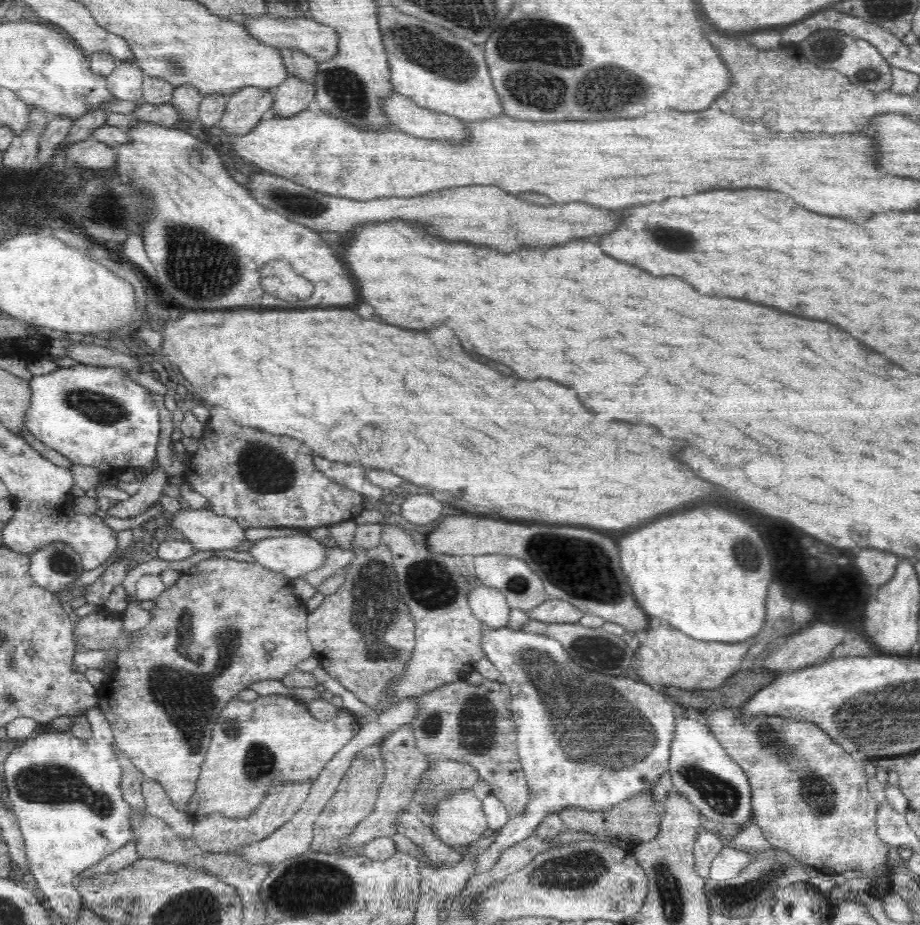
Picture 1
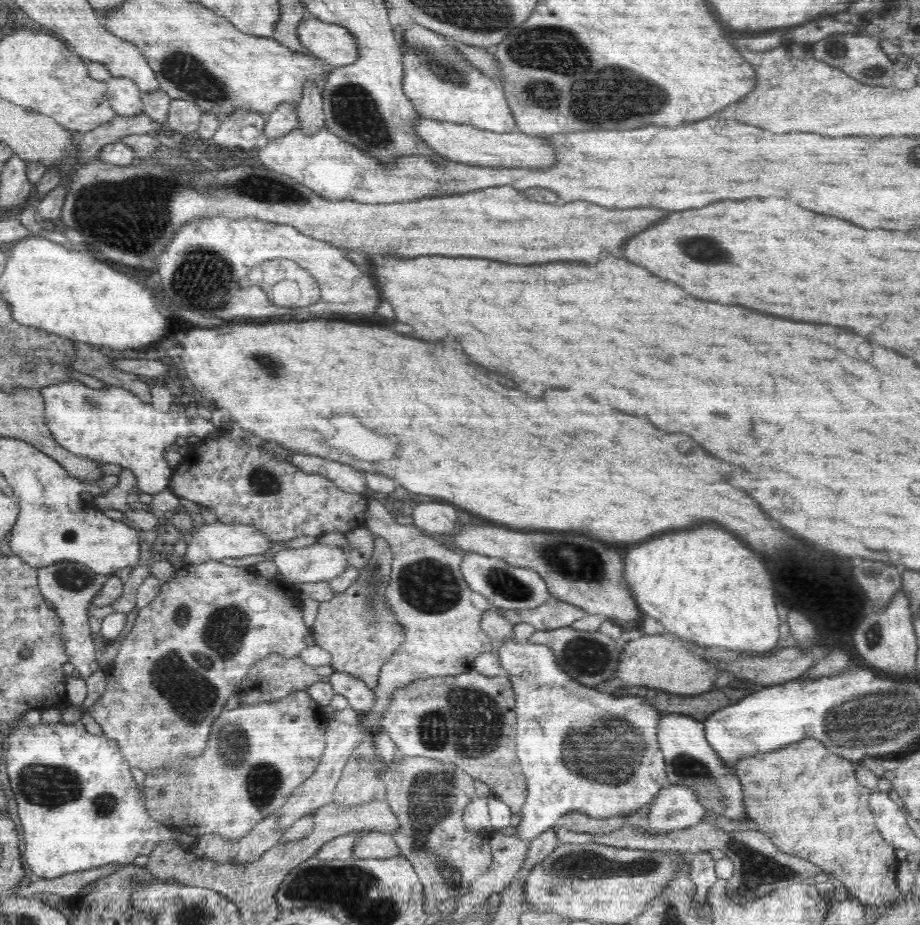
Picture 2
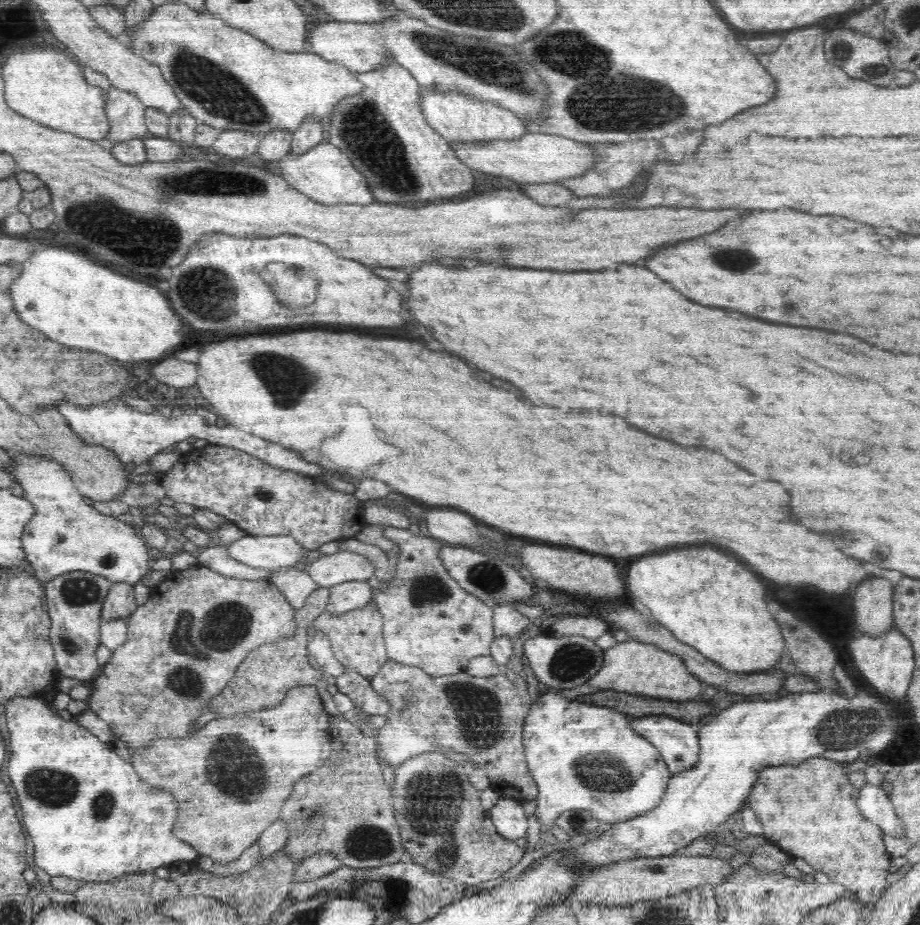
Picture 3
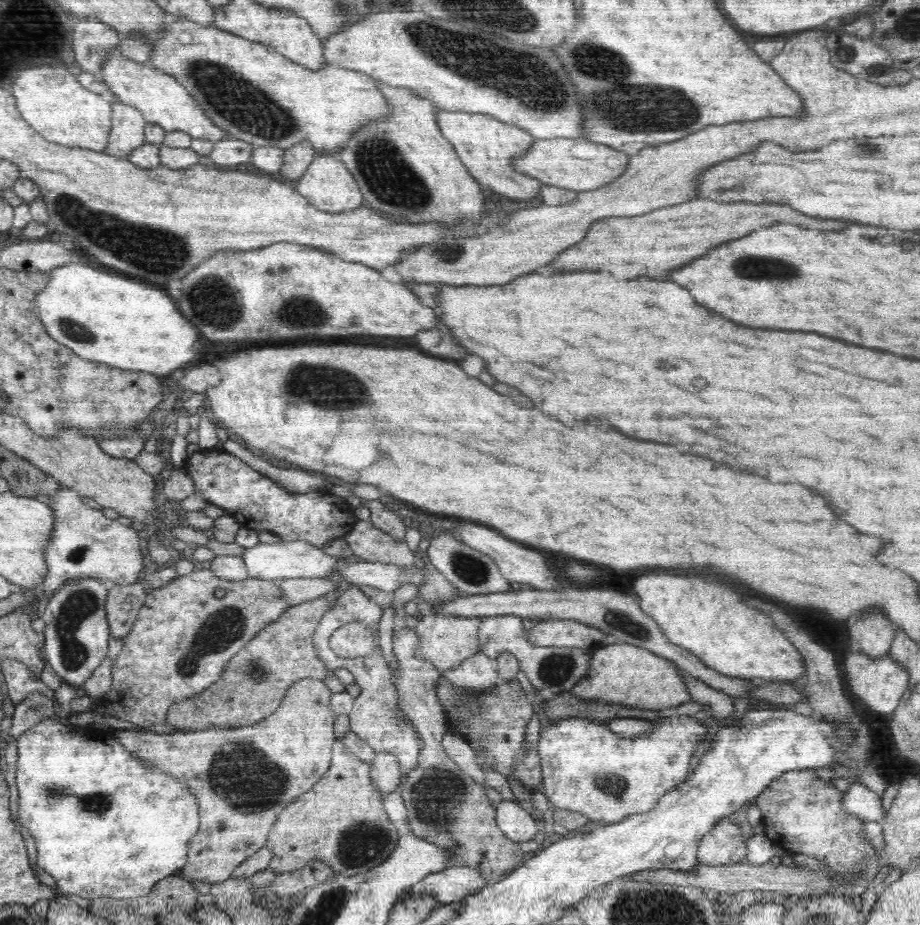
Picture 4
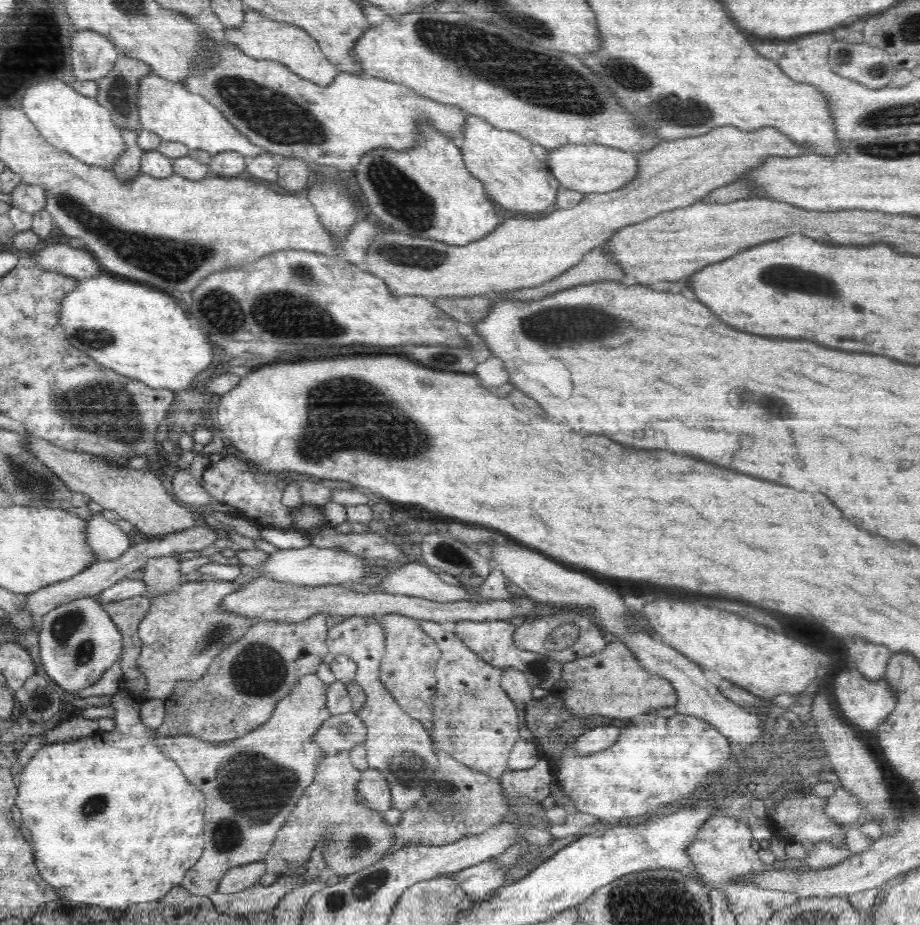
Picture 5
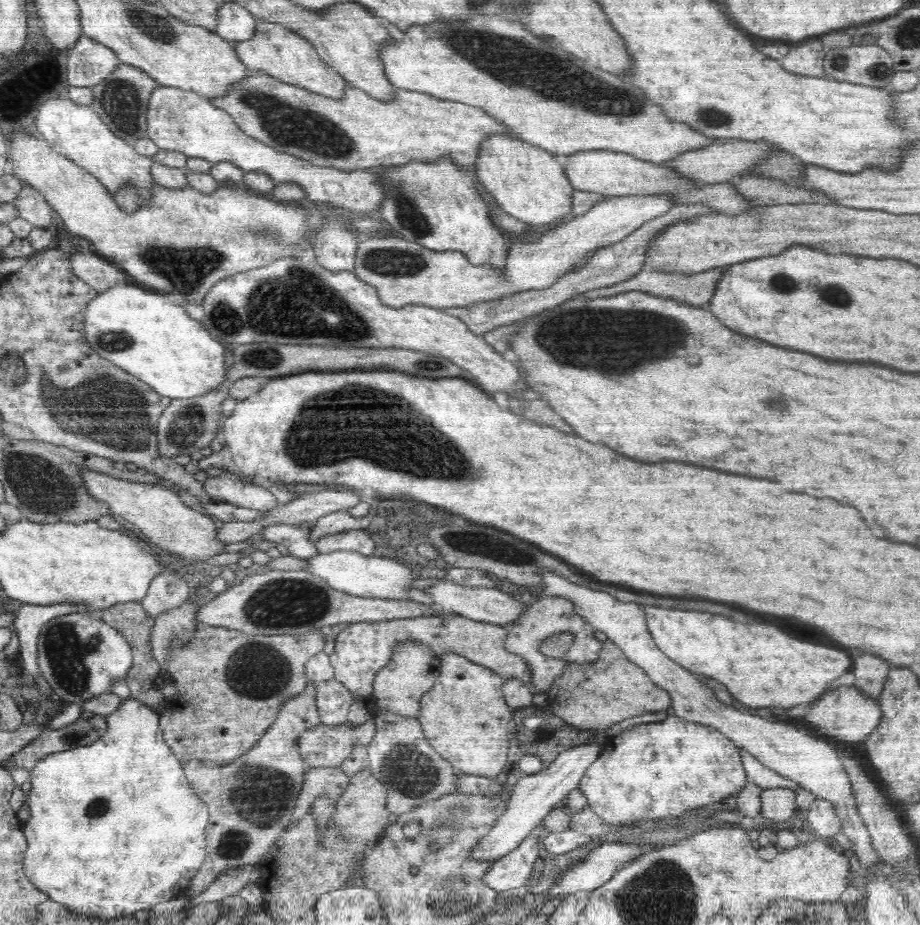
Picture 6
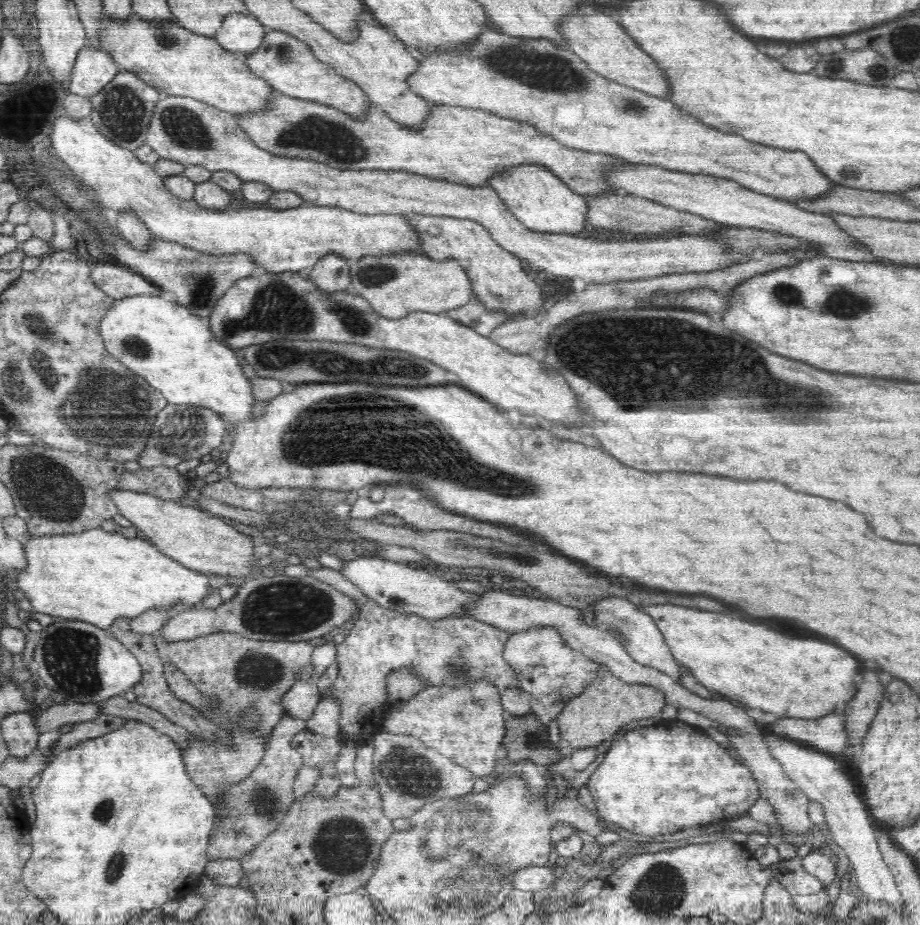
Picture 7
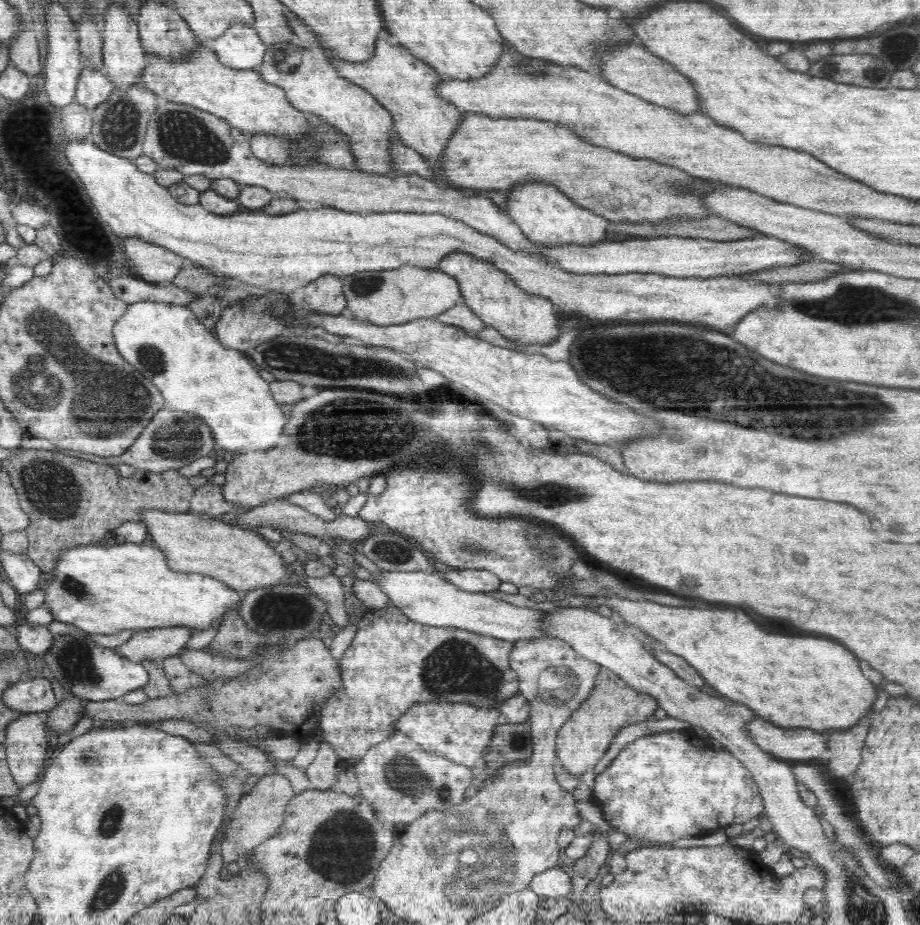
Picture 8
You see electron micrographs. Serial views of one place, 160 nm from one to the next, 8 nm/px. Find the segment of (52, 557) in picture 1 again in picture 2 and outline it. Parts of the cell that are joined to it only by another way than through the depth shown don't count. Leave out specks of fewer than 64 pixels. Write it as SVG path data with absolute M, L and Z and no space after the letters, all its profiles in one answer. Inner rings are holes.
M58 561L38 569L39 589L43 597L54 605L60 623L62 623L61 636L65 640L65 652L80 673L80 678L88 678L100 670L95 658L96 648L92 638L88 609L91 600L101 591L103 584L110 575L101 575L90 570L86 565L74 561Z

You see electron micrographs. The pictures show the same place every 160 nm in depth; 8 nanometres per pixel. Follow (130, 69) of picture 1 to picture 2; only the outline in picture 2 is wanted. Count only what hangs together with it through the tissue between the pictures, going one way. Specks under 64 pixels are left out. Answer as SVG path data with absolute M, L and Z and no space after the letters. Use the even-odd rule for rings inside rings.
M110 77L105 83L105 93L117 115L133 117L144 112L143 93L131 78Z

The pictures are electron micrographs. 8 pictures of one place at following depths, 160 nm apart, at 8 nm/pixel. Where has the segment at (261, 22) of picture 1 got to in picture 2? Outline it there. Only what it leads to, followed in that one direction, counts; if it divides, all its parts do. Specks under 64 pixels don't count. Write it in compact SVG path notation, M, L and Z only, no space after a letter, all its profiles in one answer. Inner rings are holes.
M308 17L298 23L295 32L310 54L323 59L334 69L352 64L358 58L355 38L350 30L339 24Z

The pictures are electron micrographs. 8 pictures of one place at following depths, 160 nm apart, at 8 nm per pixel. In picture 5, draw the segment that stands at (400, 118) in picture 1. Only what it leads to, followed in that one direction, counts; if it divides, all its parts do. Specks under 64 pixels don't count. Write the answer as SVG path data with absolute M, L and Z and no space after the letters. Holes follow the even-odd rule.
M568 144L548 151L546 164L562 187L584 194L607 193L618 190L636 178L638 160L631 151L600 144Z

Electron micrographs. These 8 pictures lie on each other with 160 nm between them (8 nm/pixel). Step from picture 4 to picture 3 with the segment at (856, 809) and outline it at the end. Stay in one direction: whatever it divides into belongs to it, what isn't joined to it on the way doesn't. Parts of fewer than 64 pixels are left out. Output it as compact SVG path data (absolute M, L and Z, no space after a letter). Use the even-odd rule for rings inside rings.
M866 783L860 788L858 809L864 818L880 827L884 833L904 840L904 823L896 815L890 796L880 785Z

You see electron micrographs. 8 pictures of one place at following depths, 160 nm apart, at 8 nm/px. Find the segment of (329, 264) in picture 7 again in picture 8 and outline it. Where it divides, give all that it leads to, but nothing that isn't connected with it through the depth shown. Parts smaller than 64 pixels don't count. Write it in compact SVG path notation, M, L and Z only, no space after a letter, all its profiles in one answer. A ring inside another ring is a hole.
M332 273L322 275L318 277L318 280L310 282L308 286L294 290L287 299L306 311L325 315L337 315L346 308L342 277L337 277Z

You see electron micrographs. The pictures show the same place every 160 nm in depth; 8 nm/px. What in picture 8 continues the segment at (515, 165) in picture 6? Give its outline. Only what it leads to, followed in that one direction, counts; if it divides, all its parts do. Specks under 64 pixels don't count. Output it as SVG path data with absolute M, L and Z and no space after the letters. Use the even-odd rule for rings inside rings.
M520 183L507 194L506 212L520 231L532 243L555 247L560 245L591 245L606 240L608 220L583 207L577 206L560 189L546 183Z

